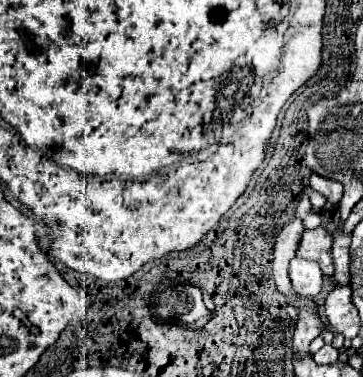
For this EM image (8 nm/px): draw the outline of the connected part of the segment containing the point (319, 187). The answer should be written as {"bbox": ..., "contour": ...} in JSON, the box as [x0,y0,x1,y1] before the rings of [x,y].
{"bbox":[309,174,343,208],"contour":[[[313,174],[313,176],[309,178],[309,186],[311,186],[313,190],[317,190],[319,194],[323,194],[335,208],[339,206],[339,198],[343,196],[343,186],[341,186],[339,182]]]}

